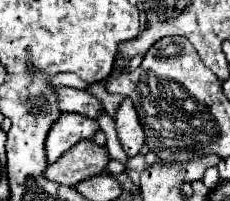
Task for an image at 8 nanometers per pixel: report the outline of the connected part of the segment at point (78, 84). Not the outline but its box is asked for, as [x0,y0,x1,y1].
[52,73,88,89]

